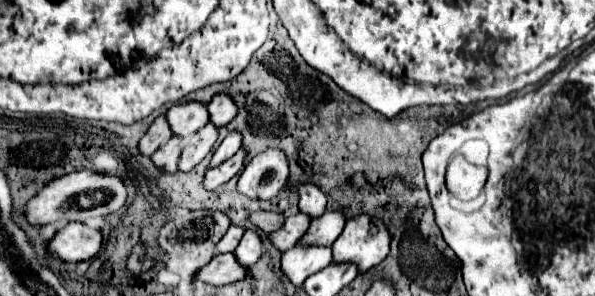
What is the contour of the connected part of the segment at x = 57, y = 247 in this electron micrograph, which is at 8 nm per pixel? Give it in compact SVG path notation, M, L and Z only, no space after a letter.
M69 222L49 242L47 252L61 262L83 262L93 258L101 248L101 232L81 222Z

